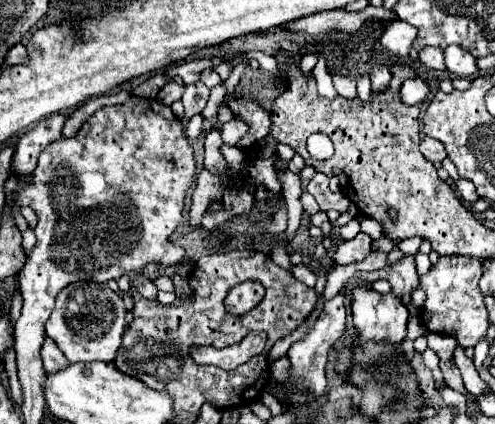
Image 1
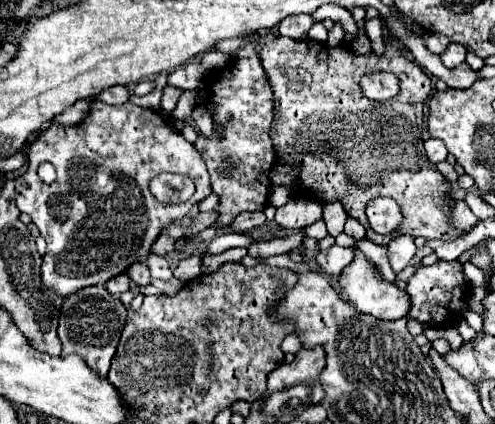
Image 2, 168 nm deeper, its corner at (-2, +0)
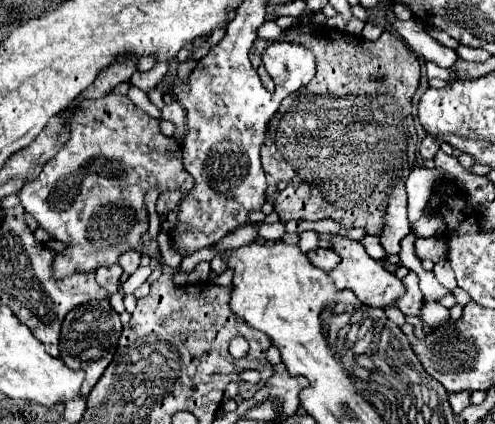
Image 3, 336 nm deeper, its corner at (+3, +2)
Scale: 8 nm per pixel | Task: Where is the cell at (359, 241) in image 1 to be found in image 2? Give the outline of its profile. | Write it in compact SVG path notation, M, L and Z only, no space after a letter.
M335 244L327 250L321 250L315 260L325 274L335 274L337 276L337 274L341 274L341 270L347 264L351 264L353 254L355 254L355 248L341 248L341 246Z

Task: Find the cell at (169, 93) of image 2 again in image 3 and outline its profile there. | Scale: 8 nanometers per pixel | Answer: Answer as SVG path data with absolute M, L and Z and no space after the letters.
M172 102L172 104L168 104L168 106L164 106L162 108L162 118L164 120L170 120L170 122L174 122L176 124L176 138L178 140L184 140L184 134L186 134L186 114L184 114L184 110L182 110L182 106L178 104L178 102Z

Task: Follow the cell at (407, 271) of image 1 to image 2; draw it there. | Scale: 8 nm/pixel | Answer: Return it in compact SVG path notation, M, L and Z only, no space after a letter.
M397 236L387 244L387 256L395 274L399 274L415 256L415 244L411 236Z

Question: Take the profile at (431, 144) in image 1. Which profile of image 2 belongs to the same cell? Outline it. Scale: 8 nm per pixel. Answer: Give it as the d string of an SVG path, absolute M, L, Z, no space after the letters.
M435 138L427 140L427 142L425 142L425 152L427 152L427 158L429 158L433 164L437 164L437 162L441 162L441 160L447 158L447 148L445 148L443 140L435 140Z

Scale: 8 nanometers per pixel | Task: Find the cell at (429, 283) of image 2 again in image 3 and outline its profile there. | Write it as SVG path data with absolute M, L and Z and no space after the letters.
M408 272L408 276L402 280L406 286L406 294L396 302L396 308L400 308L406 316L420 316L424 298L418 288L418 276L416 272Z

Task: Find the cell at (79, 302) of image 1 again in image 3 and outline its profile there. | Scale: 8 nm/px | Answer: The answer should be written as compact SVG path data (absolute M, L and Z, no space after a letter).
M108 298L90 300L82 306L76 306L64 316L62 330L60 330L60 358L66 362L66 366L82 368L86 372L86 378L82 382L82 394L86 396L90 394L94 384L100 380L100 376L112 362L120 338L120 330L122 330L120 316L114 312Z

